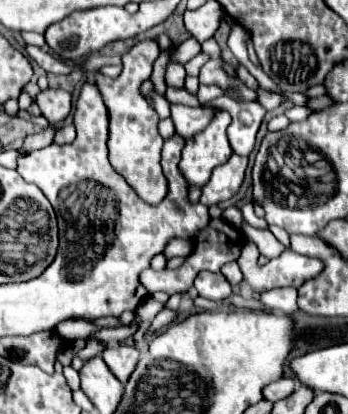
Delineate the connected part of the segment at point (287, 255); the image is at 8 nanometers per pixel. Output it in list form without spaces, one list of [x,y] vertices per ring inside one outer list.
[[[247,241],[241,251],[237,263],[246,280],[254,291],[268,291],[276,287],[300,287],[304,281],[314,279],[324,269],[324,263],[316,257],[300,255],[292,249],[282,251],[276,259],[259,266],[257,260],[260,253],[256,245]]]

